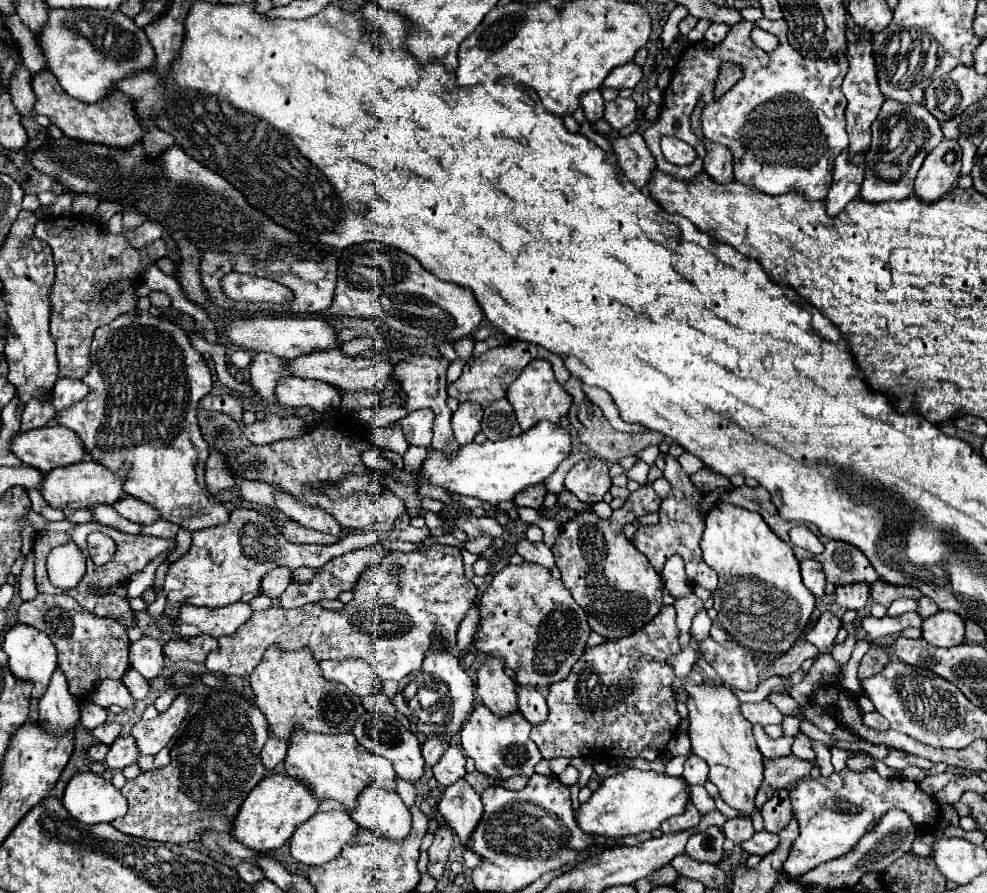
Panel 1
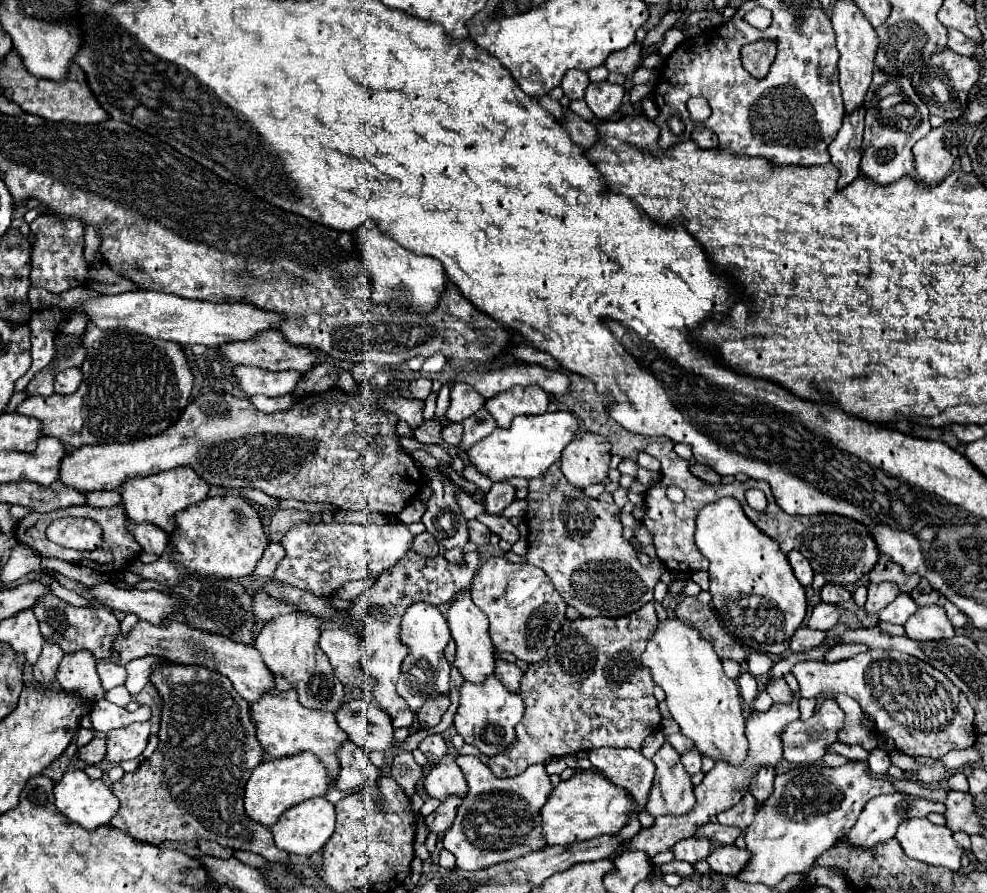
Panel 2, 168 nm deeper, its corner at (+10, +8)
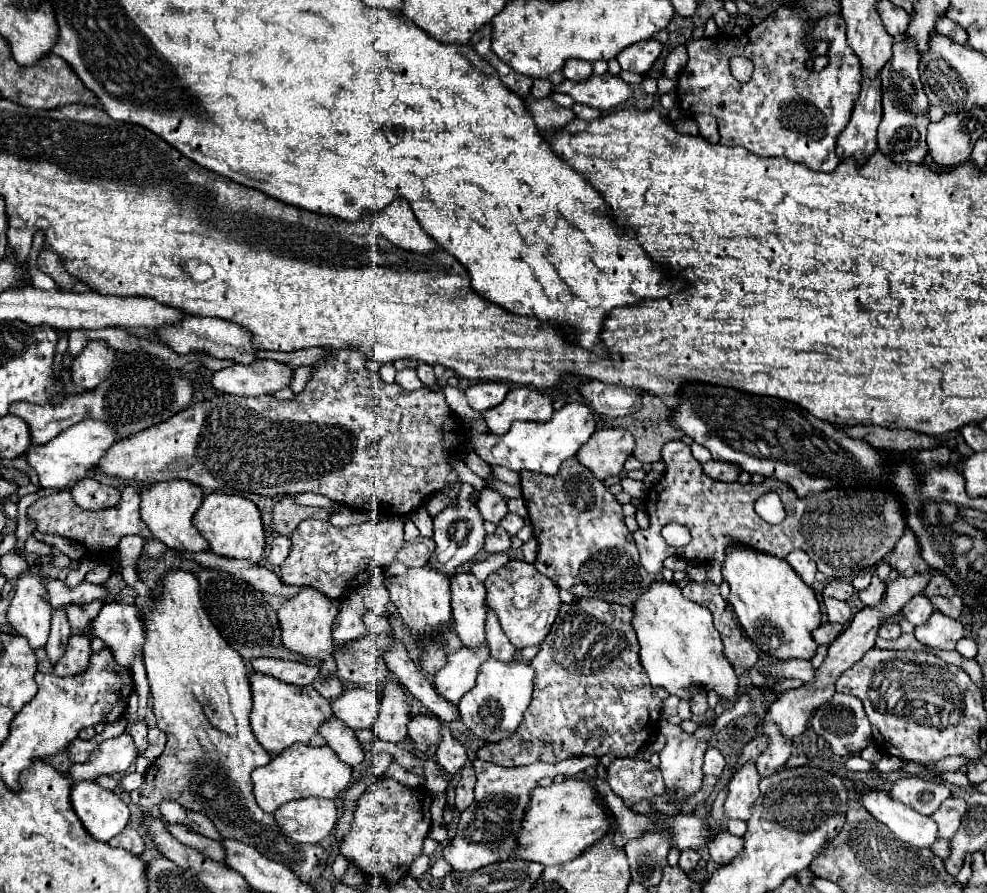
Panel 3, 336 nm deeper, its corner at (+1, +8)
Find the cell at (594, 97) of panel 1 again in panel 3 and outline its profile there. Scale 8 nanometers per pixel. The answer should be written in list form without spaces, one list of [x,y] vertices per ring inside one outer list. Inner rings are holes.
[[[568,59],[562,73],[570,81],[582,81],[582,79],[588,79],[592,75],[592,65],[582,61],[582,59]]]

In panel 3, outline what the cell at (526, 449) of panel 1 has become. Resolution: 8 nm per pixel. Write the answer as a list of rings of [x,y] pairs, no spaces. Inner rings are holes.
[[[574,401],[564,405],[560,411],[554,411],[552,419],[546,423],[530,423],[530,421],[518,421],[510,427],[506,435],[494,435],[486,433],[476,439],[472,439],[472,449],[478,453],[482,461],[486,461],[490,467],[504,465],[514,471],[538,471],[544,475],[556,475],[560,469],[560,463],[568,457],[574,457],[578,449],[592,437],[596,431],[596,419],[594,413],[586,403]]]

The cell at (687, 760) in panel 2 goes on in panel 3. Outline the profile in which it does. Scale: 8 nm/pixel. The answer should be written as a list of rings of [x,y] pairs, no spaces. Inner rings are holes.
[[[708,749],[706,751],[706,755],[704,755],[704,765],[702,765],[702,771],[706,773],[706,775],[716,775],[716,777],[720,777],[722,773],[724,773],[724,769],[726,769],[726,759],[724,759],[724,755],[718,751],[718,749]]]

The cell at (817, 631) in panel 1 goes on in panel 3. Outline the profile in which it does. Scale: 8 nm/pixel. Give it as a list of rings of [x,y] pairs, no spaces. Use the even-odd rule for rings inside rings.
[[[826,597],[824,605],[826,605],[826,615],[828,615],[830,623],[848,623],[848,619],[852,617],[852,611],[846,601]]]

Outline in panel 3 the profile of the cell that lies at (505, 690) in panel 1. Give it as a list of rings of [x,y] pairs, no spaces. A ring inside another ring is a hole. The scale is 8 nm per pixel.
[[[460,571],[450,579],[452,591],[452,615],[456,619],[456,633],[466,647],[478,647],[484,643],[486,621],[486,591],[484,585],[468,571]]]

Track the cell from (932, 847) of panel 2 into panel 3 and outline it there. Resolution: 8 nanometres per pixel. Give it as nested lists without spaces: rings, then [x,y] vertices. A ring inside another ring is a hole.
[[[884,789],[860,791],[860,801],[866,811],[884,823],[898,839],[906,841],[912,847],[930,847],[936,841],[936,823],[918,815],[918,811],[898,803]]]

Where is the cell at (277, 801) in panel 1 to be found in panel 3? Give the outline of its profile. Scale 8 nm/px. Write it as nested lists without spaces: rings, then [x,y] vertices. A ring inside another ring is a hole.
[[[294,745],[280,755],[276,755],[268,765],[258,767],[252,771],[252,793],[256,797],[256,803],[266,811],[274,813],[280,805],[302,799],[302,797],[324,797],[324,799],[336,799],[342,795],[342,791],[348,789],[348,783],[352,779],[352,767],[338,759],[338,755],[322,745],[322,747],[310,747],[310,745]]]

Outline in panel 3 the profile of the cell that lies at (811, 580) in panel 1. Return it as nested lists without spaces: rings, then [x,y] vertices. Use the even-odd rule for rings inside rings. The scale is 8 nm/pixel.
[[[796,549],[796,551],[790,551],[786,557],[786,563],[802,577],[802,581],[806,583],[806,585],[812,585],[816,579],[816,563],[804,553],[804,551],[800,551],[800,549]]]

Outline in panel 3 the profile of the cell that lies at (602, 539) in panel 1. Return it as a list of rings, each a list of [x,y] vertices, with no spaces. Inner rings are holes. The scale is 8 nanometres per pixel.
[[[576,457],[566,459],[554,477],[522,471],[520,479],[522,497],[538,541],[534,567],[574,597],[594,595],[596,599],[632,607],[652,577],[648,571],[642,571],[632,533],[624,525],[622,505],[604,481],[594,479]]]

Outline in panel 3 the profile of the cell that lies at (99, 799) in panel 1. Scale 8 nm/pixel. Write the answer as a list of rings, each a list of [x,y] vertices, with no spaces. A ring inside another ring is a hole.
[[[76,783],[72,787],[72,807],[96,841],[110,841],[130,819],[126,803],[98,783]]]

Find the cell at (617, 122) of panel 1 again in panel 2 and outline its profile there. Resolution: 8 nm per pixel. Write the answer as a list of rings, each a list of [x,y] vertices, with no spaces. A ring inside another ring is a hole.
[[[603,81],[603,83],[597,83],[597,85],[591,83],[587,87],[585,99],[587,99],[589,109],[595,113],[595,117],[605,121],[605,119],[611,119],[615,115],[615,111],[619,109],[623,93],[625,91],[623,91],[621,85],[613,85],[609,81]]]

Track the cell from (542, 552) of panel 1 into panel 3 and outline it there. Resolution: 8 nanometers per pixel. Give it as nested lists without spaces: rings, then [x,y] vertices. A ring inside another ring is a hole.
[[[508,513],[506,519],[500,521],[500,527],[504,527],[510,537],[514,537],[524,527],[524,519],[520,515],[516,515],[516,513]]]

